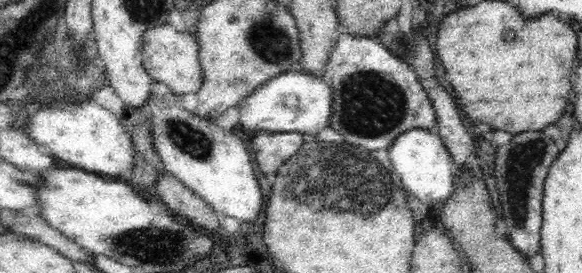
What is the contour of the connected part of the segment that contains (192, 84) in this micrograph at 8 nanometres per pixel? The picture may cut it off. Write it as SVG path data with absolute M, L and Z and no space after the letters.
M168 23L150 28L141 33L143 67L155 83L165 83L175 97L193 94L202 83L201 62L199 62L198 39L190 32L181 32Z

